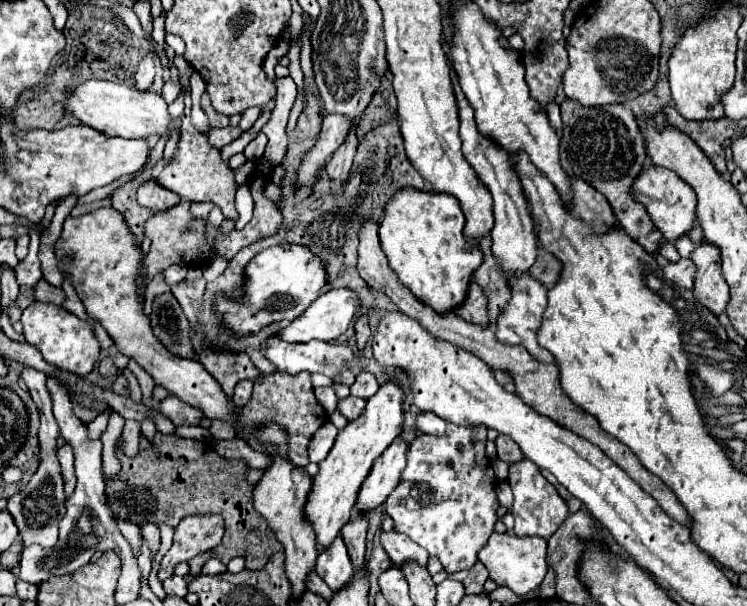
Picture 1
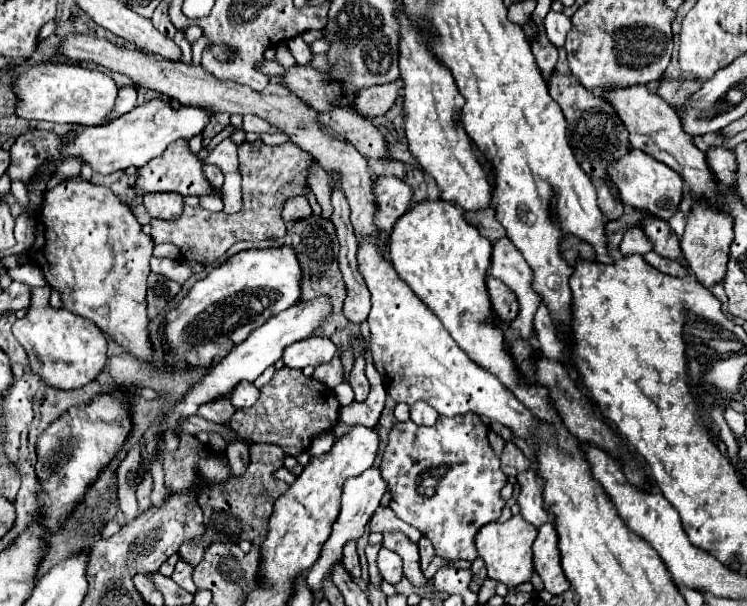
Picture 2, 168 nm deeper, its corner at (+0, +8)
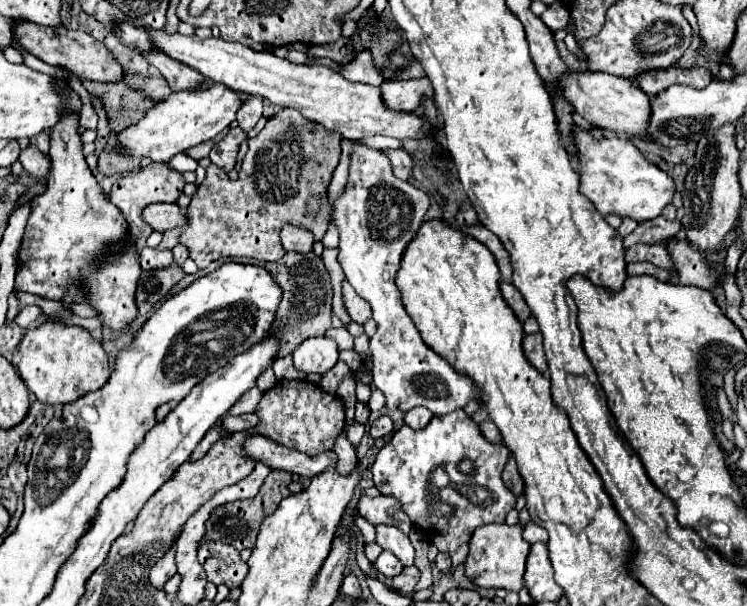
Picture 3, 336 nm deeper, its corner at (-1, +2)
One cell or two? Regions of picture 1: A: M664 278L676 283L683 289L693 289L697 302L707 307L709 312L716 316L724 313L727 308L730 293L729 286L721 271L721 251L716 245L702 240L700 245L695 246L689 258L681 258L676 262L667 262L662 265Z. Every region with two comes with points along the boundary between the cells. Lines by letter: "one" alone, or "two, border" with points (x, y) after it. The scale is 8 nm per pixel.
A: two, border (689, 257), (695, 267), (693, 288)

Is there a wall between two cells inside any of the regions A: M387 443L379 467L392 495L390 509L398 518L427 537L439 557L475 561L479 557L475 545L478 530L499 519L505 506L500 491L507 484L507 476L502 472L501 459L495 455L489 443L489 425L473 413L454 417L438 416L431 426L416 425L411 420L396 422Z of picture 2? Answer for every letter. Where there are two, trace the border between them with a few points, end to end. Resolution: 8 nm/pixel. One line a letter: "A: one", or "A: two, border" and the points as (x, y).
A: one

